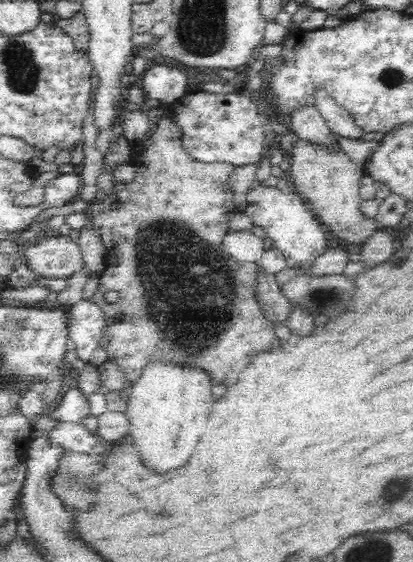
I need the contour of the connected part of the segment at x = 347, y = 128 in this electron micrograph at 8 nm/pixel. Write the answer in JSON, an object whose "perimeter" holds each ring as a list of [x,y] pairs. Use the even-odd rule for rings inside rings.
{"perimeter":[[[323,89],[318,91],[317,101],[319,105],[316,107],[316,111],[319,111],[323,116],[334,136],[344,137],[344,139],[350,139],[350,141],[362,141],[364,139],[365,132],[356,125],[352,115],[348,114],[341,106],[338,106]]]}

